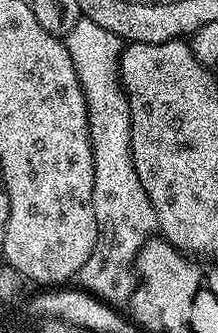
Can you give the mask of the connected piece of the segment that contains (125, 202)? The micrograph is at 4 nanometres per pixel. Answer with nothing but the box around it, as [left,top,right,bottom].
[63,17,157,270]

